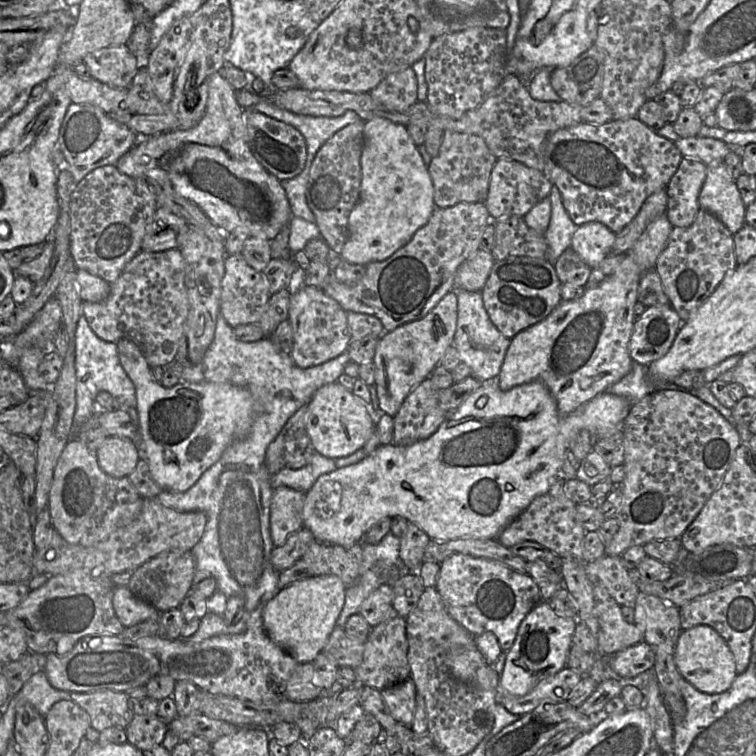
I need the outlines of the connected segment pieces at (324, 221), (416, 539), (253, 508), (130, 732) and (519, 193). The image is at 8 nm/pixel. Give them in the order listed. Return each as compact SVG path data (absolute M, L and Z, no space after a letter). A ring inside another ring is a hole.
M361 118L334 133L317 151L307 182L306 200L315 216L321 238L338 254L348 237L349 214L360 196L363 135L364 121Z
M408 521L407 532L400 539L400 560L410 570L410 574L419 575L419 568L423 563L424 551L430 538L423 530Z
M220 313L213 342L200 363L183 366L174 361L164 367L172 369L180 381L231 383L243 387L255 401L255 416L245 436L233 440L221 458L187 491L162 490L157 496L164 506L178 512L201 511L206 514L204 533L190 550L196 561L193 585L213 577L218 590L227 598L242 597L247 612L247 628L264 628L263 608L281 590L278 585L280 572L271 563L271 553L275 548L270 533L274 489L265 462L267 448L290 417L308 404L319 388L338 381L349 361L351 359L345 352L320 365L300 368L290 354L280 353L269 337L254 342L237 339L233 328Z
M134 715L126 728L127 742L141 751L162 745L168 725L158 715Z
M498 158L491 172L488 195L484 204L493 221L509 216L524 217L533 206L549 196L552 185L542 171L515 160Z

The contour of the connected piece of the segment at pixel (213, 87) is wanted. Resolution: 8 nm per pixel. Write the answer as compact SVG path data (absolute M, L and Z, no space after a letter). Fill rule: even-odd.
M218 72L209 77L206 112L197 125L186 130L176 129L141 137L115 166L132 178L164 179L167 175L174 190L199 206L225 235L236 228L245 228L250 236L272 241L293 217L280 181L268 172L251 152L244 122L244 109L236 100L235 89Z

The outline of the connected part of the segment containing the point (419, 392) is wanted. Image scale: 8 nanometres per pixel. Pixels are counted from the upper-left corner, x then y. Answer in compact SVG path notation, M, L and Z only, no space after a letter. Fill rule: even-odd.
M427 377L406 397L394 416L393 443L395 445L409 446L430 437L447 418L448 413L439 404L438 391L434 388L430 377Z

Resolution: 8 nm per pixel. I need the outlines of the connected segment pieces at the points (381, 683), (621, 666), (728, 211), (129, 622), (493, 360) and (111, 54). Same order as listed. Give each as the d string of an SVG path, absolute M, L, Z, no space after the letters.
M393 606L389 617L370 629L362 663L355 668L355 672L359 685L373 687L380 691L410 677L406 618L401 617Z
M641 641L612 656L608 656L609 666L623 678L633 678L655 664L655 649Z
M724 162L707 165L698 202L700 208L716 216L733 235L745 225L747 206Z
M116 586L113 608L124 627L131 627L146 620L159 620L161 613L150 603L137 598L127 586Z
M456 289L458 318L453 346L462 363L471 369L471 375L481 382L496 378L501 370L511 339L506 338L492 323L484 307L481 292Z
M123 44L96 50L82 60L90 76L110 87L128 89L139 69L139 61Z

